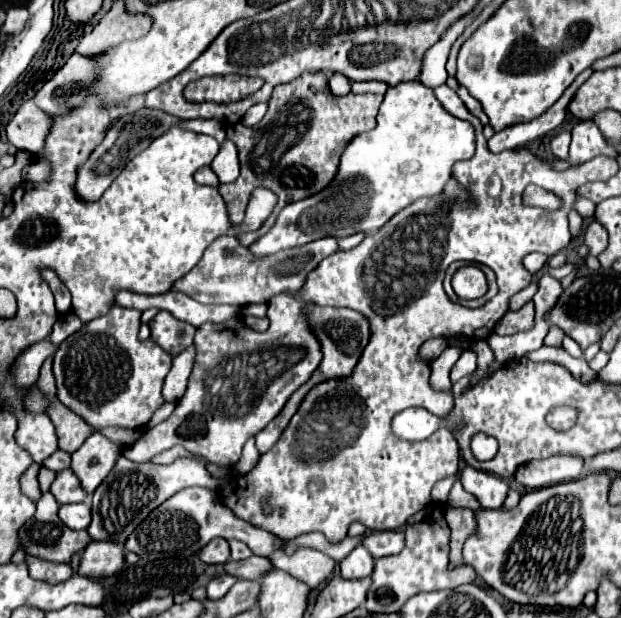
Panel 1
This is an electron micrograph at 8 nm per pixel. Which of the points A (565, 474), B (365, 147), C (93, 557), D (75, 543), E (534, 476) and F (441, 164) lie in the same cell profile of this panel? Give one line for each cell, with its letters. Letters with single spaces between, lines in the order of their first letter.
A E
B F
C
D

